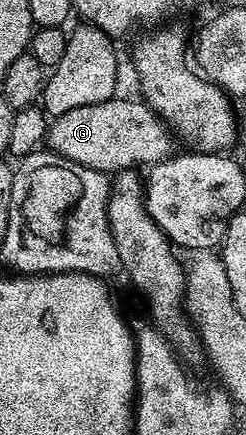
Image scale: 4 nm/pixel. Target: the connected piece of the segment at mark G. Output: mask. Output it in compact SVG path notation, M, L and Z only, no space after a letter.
M116 95L108 101L89 103L89 107L73 107L73 111L65 111L50 122L45 145L50 152L61 155L73 163L81 163L81 167L96 169L108 175L118 175L125 169L138 170L139 165L150 167L159 161L172 156L171 141L173 134L166 121L158 113L148 107L142 99L130 101L127 97Z

